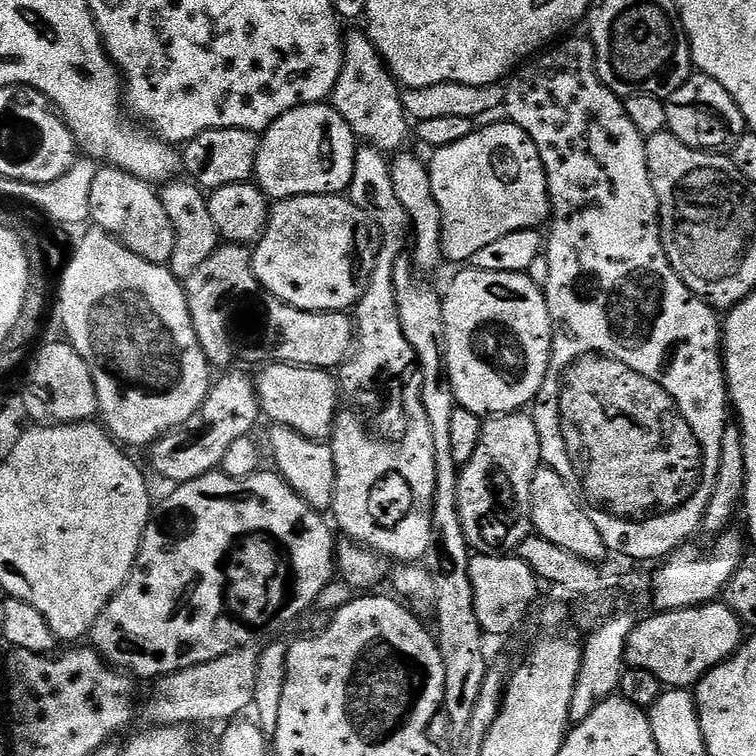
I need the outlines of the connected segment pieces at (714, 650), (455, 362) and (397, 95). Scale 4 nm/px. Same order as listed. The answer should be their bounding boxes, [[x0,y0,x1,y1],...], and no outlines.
[[624,602,746,689],[442,266,552,418],[330,31,410,154]]

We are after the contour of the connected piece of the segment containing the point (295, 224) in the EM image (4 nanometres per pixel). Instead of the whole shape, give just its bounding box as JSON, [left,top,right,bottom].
[251,195,380,312]

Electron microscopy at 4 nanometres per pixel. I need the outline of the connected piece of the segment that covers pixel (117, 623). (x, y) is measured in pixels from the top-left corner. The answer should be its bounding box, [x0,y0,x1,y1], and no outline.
[90,470,337,678]

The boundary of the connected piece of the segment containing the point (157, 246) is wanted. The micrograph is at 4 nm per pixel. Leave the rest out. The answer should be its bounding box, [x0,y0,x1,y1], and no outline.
[90,167,174,265]

